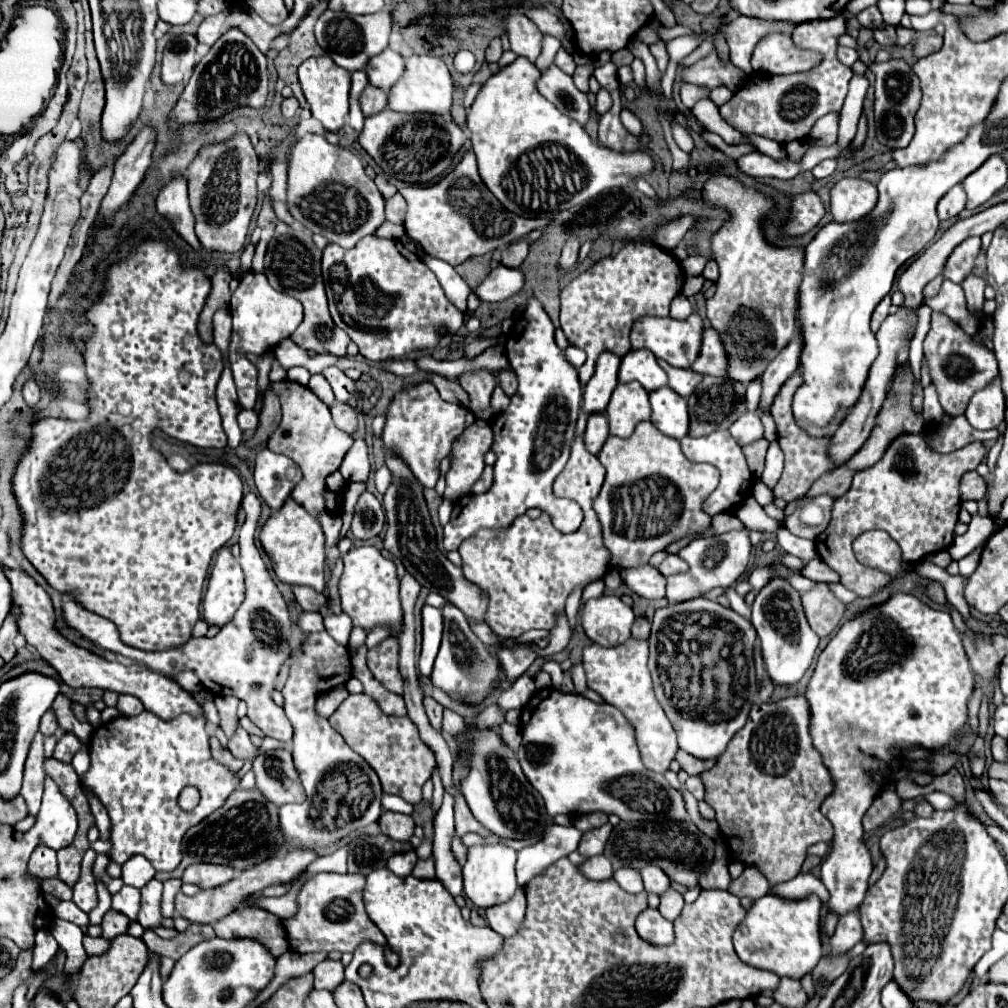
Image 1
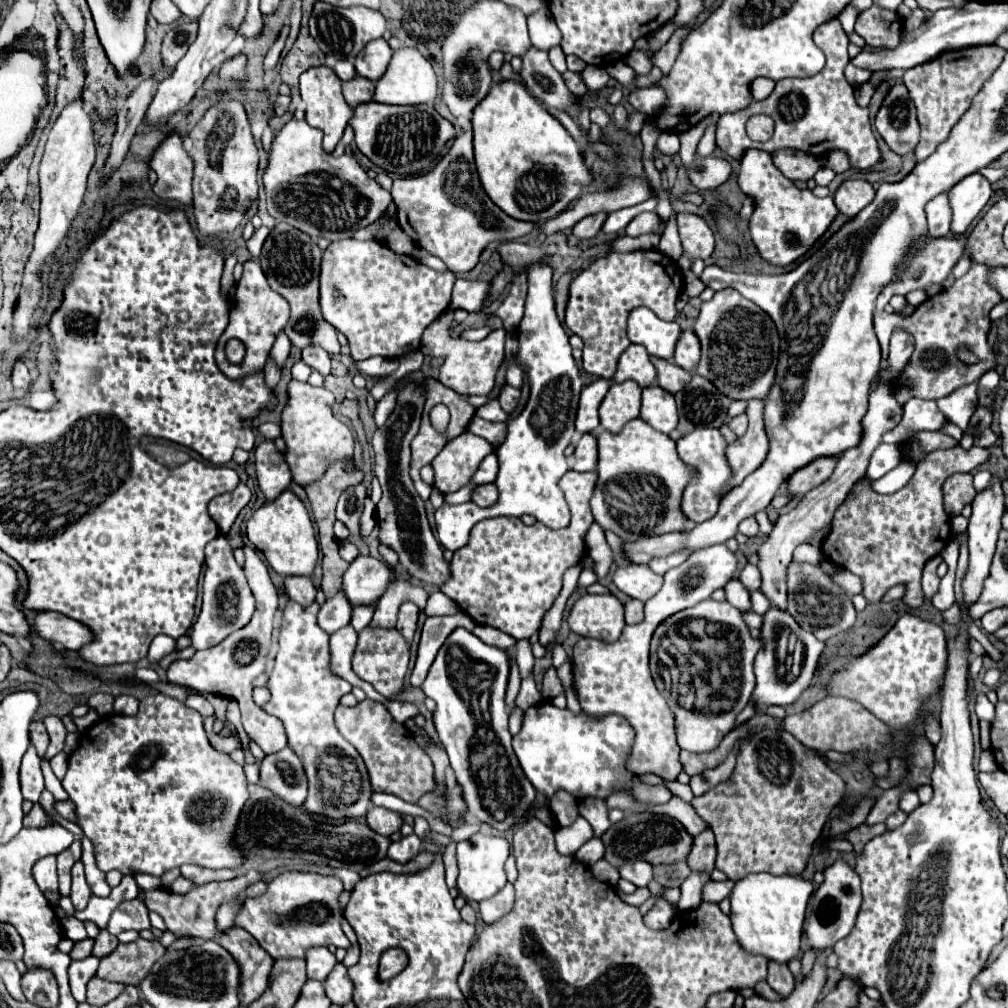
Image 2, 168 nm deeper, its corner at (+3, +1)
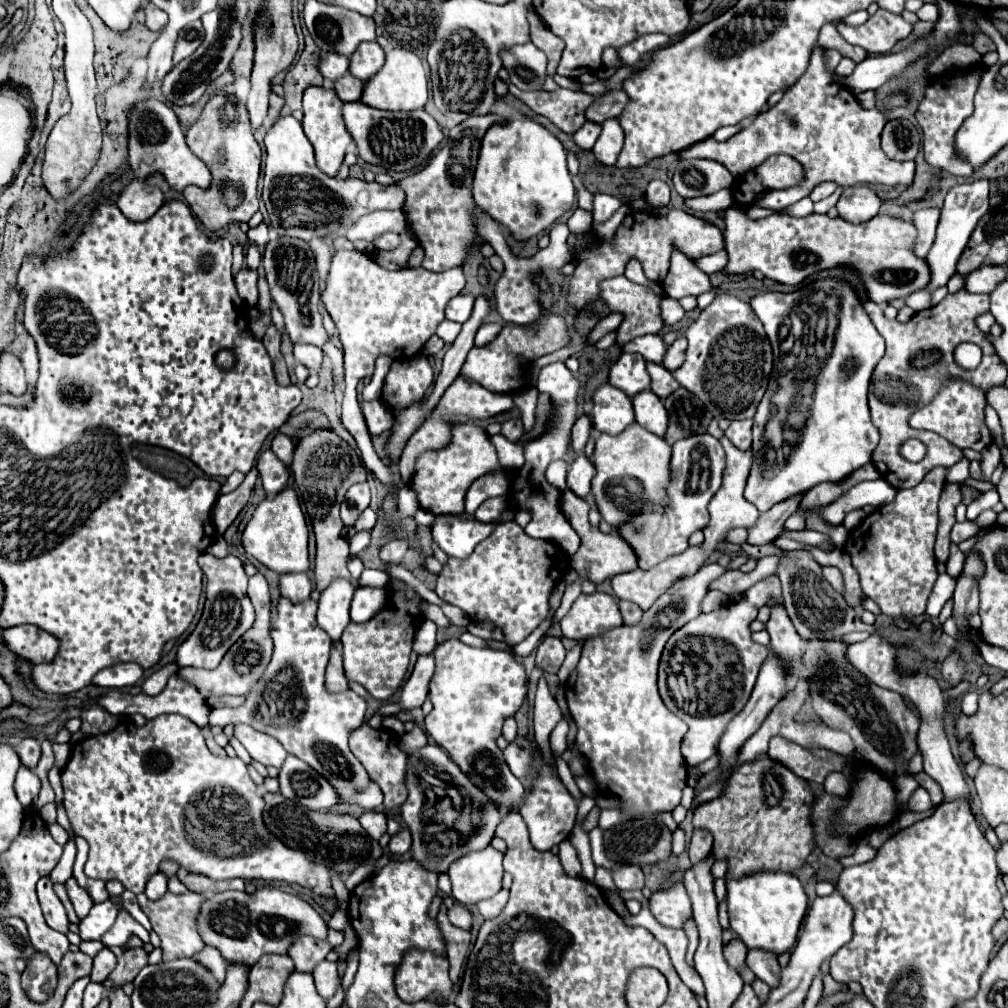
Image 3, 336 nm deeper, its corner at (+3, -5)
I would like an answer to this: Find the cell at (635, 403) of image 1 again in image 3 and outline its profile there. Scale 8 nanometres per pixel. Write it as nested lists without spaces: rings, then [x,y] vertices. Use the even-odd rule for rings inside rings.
[[[610,384],[596,388],[592,402],[594,408],[590,412],[590,418],[598,432],[620,434],[628,424],[634,422],[634,408],[630,398]]]

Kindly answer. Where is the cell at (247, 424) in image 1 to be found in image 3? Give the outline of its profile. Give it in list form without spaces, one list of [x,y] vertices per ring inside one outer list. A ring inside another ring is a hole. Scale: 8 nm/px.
[[[278,434],[278,436],[272,440],[272,452],[274,452],[286,466],[290,466],[290,464],[292,464],[292,454],[294,454],[294,444],[290,442],[288,436]]]

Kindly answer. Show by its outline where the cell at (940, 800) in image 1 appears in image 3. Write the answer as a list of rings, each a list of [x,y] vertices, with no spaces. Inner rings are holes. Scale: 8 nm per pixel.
[[[918,788],[918,790],[910,796],[910,800],[908,800],[908,810],[914,810],[914,812],[924,812],[924,810],[928,810],[930,806],[932,806],[930,796],[928,796],[922,788]]]

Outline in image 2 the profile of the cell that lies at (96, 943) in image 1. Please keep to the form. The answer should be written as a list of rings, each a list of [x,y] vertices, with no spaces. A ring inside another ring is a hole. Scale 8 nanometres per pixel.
[[[138,938],[128,944],[118,944],[118,948],[100,958],[98,966],[98,978],[110,980],[110,982],[124,982],[138,986],[140,978],[148,974],[148,970],[154,966],[158,958],[164,956],[164,948],[160,942],[148,942],[144,938]]]

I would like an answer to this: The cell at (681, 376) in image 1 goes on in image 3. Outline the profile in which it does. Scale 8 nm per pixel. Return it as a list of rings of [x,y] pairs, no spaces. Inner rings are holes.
[[[648,362],[648,364],[646,364],[646,370],[648,370],[650,378],[652,378],[650,390],[652,390],[658,398],[666,398],[666,396],[670,396],[670,394],[678,388],[678,382],[674,380],[672,372],[668,372],[662,364]]]

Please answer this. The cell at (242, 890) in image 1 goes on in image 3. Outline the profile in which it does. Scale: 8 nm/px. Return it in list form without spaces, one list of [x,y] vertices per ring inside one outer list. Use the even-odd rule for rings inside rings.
[[[166,892],[160,900],[152,902],[148,900],[144,894],[138,894],[138,904],[142,908],[142,912],[150,918],[152,922],[152,930],[160,936],[162,944],[162,962],[166,960],[178,960],[178,958],[190,958],[194,956],[196,952],[200,952],[204,948],[204,942],[196,930],[196,916],[200,912],[200,904],[204,902],[204,896],[202,894],[196,894],[196,892],[186,892],[186,894],[172,894],[172,892]]]

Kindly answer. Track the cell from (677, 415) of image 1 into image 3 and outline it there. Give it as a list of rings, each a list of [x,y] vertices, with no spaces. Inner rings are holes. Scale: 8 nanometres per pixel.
[[[652,390],[638,392],[632,398],[632,406],[634,406],[636,422],[640,426],[654,432],[656,436],[664,436],[664,432],[668,428],[668,414],[666,414],[662,400]]]

